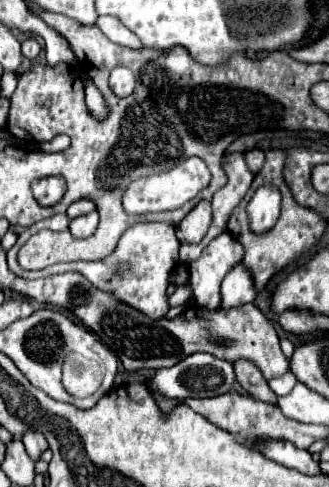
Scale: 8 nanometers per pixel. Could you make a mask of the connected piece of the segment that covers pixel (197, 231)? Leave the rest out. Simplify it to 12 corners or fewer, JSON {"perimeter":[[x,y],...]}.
{"perimeter":[[200,200],[176,226],[180,242],[196,244],[208,232],[212,210]]}

